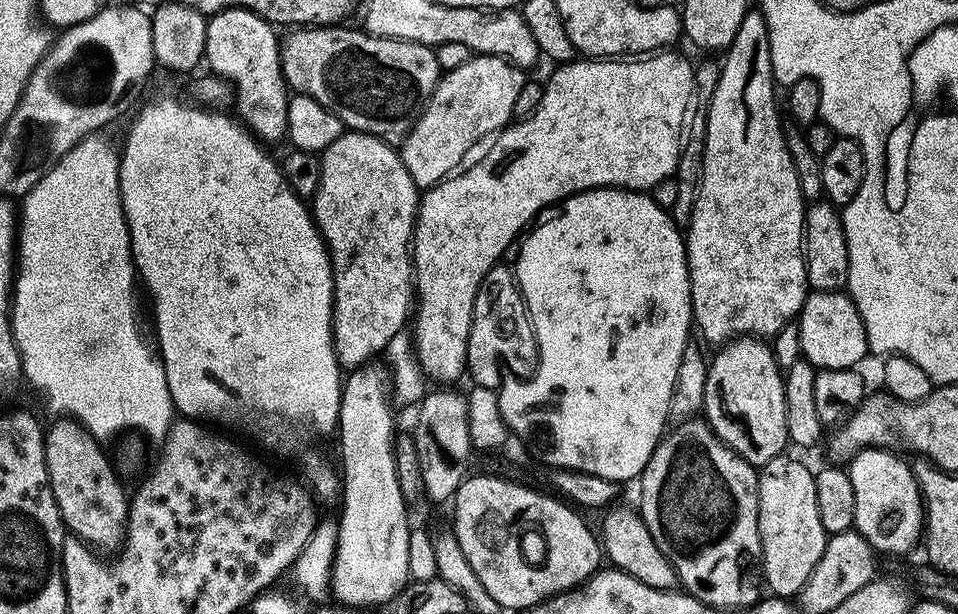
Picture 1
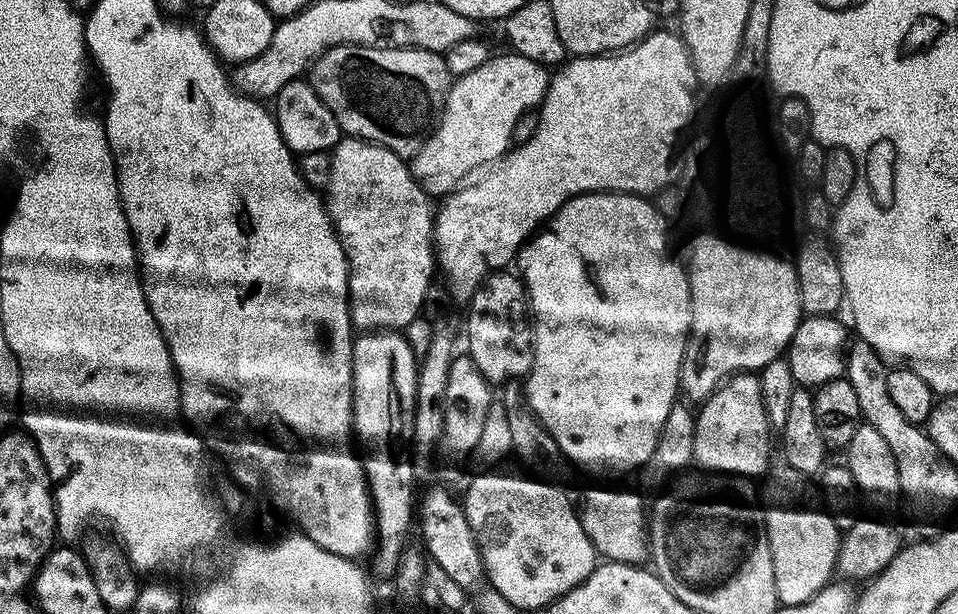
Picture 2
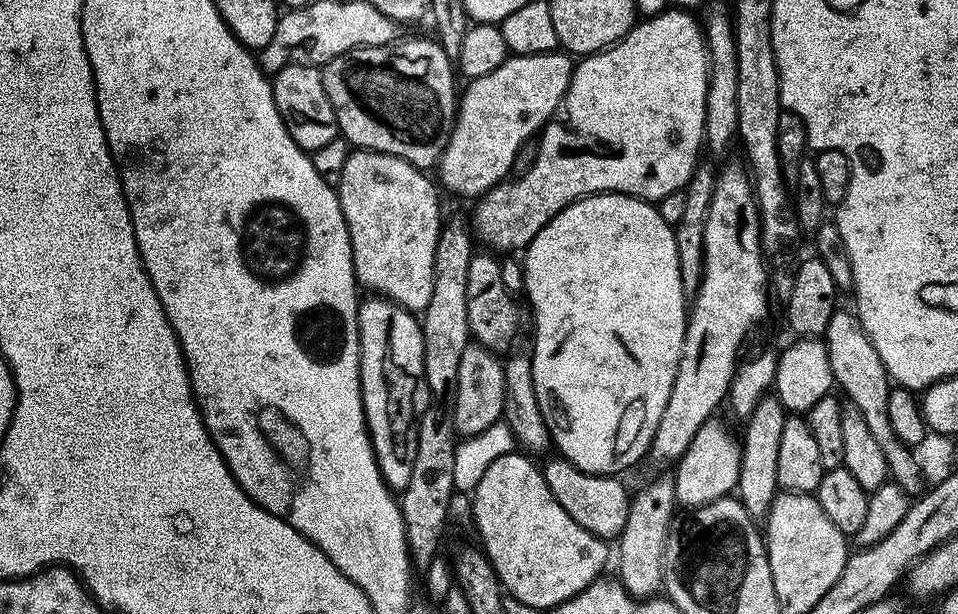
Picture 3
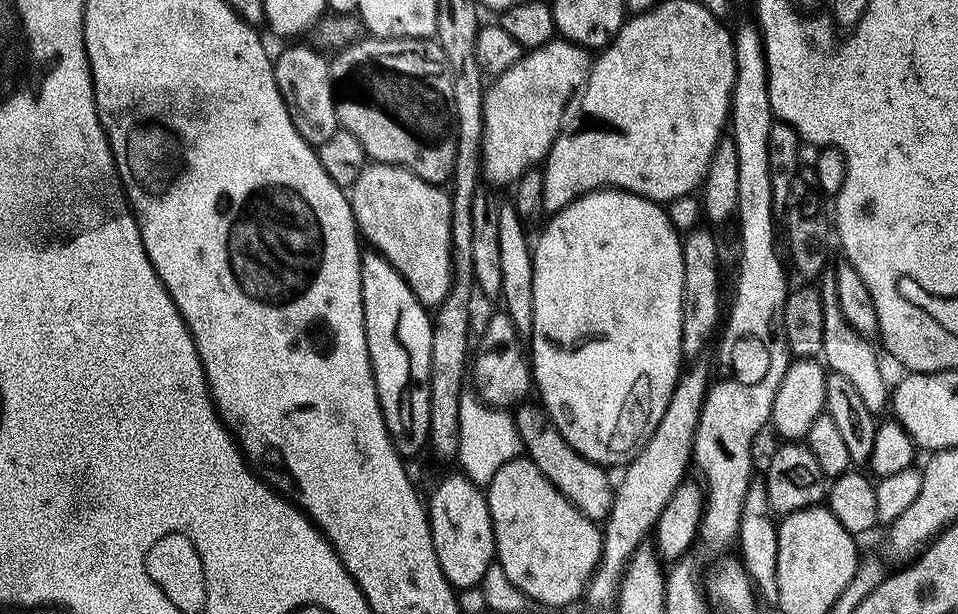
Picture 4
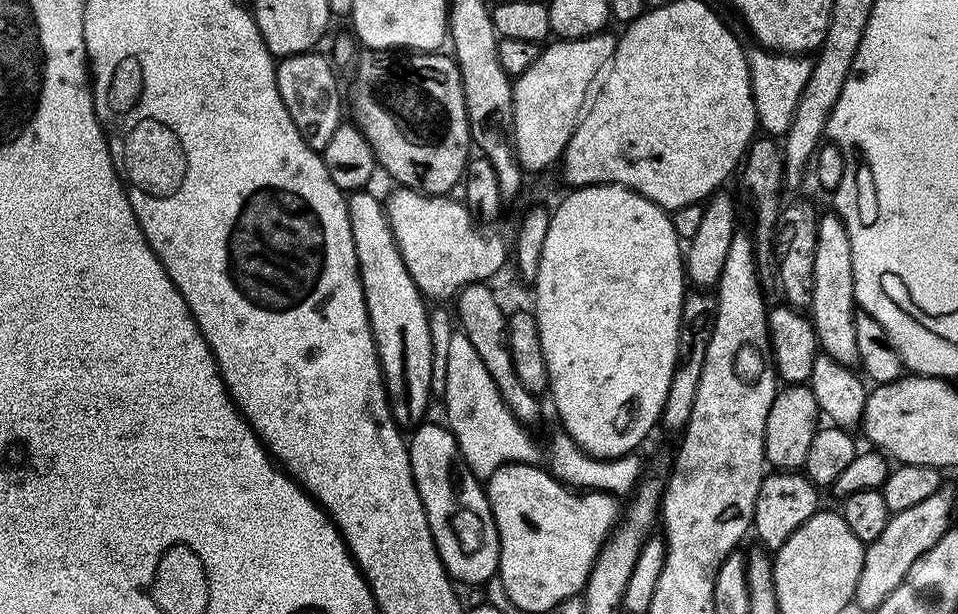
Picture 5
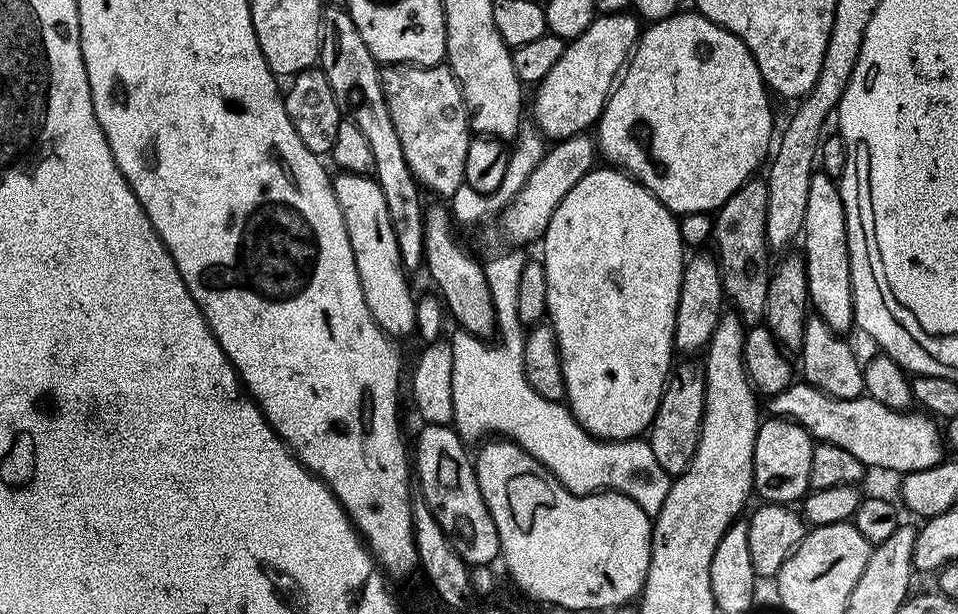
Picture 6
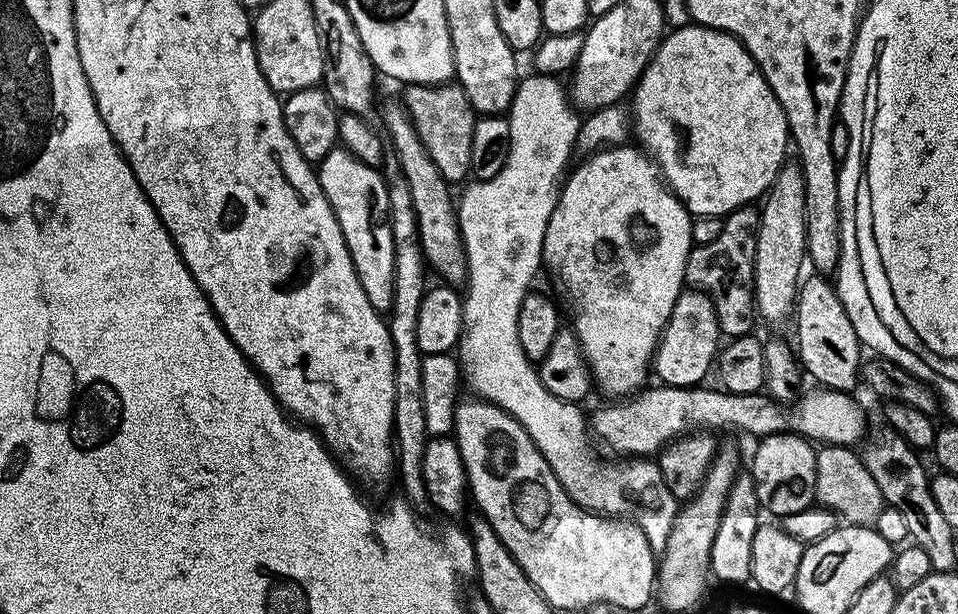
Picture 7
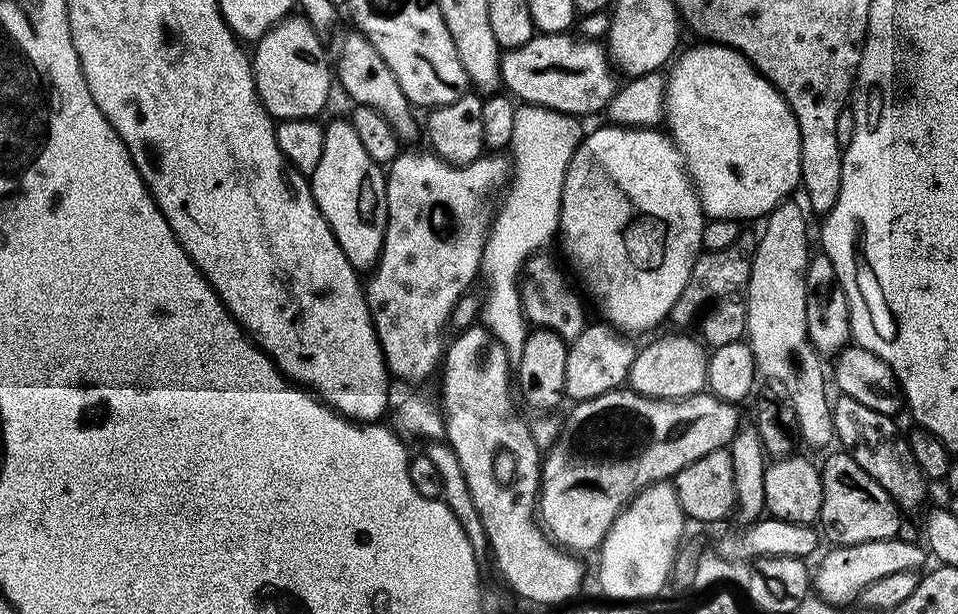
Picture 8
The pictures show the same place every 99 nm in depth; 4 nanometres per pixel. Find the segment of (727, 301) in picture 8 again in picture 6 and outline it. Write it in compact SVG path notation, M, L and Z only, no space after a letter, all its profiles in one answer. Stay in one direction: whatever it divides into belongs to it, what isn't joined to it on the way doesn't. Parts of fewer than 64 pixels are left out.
M753 178L731 196L714 216L714 244L718 253L720 274L729 301L736 303L739 315L749 325L756 326L764 320L768 297L768 243L766 210L768 209L768 186L763 179Z

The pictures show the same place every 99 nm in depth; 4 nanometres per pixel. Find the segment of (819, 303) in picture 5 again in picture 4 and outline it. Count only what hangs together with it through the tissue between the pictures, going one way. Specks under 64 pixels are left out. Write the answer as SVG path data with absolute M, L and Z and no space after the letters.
M824 278L819 281L818 291L822 298L822 310L824 311L824 329L822 330L822 360L832 372L842 374L854 386L854 391L860 395L866 410L874 414L887 409L890 404L890 384L884 381L884 372L880 369L880 360L876 352L871 348L869 339L860 336L842 318L842 309L838 306L838 294L836 282L832 278Z

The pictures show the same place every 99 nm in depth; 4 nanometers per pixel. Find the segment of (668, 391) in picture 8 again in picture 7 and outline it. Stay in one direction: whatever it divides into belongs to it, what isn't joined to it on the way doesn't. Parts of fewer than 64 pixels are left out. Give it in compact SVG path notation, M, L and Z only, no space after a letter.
M685 287L674 302L674 310L668 325L657 343L654 353L654 376L661 385L672 390L691 388L699 385L708 371L713 371L718 360L718 349L722 344L722 333L714 304L704 292L697 288Z

